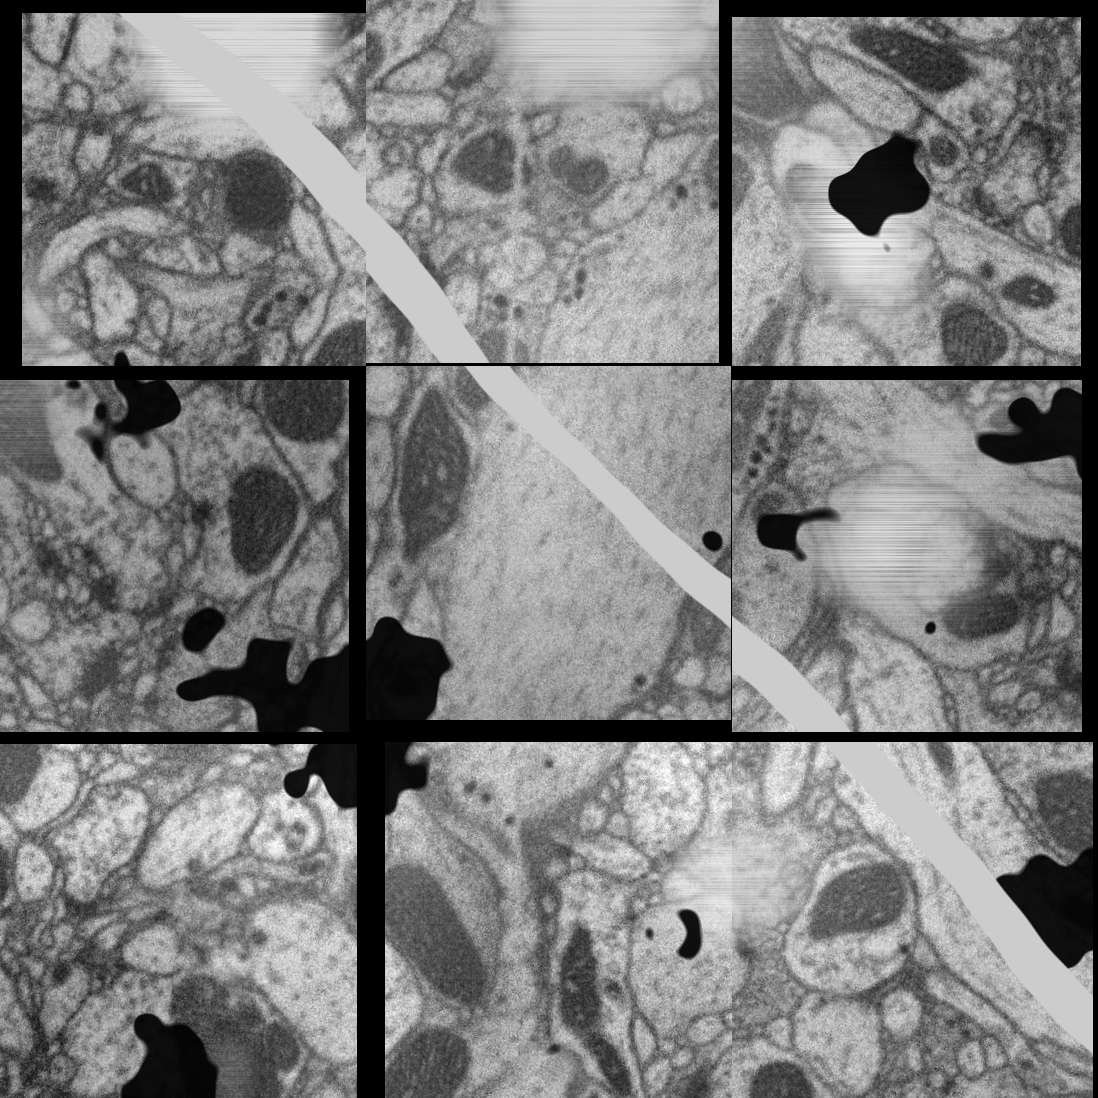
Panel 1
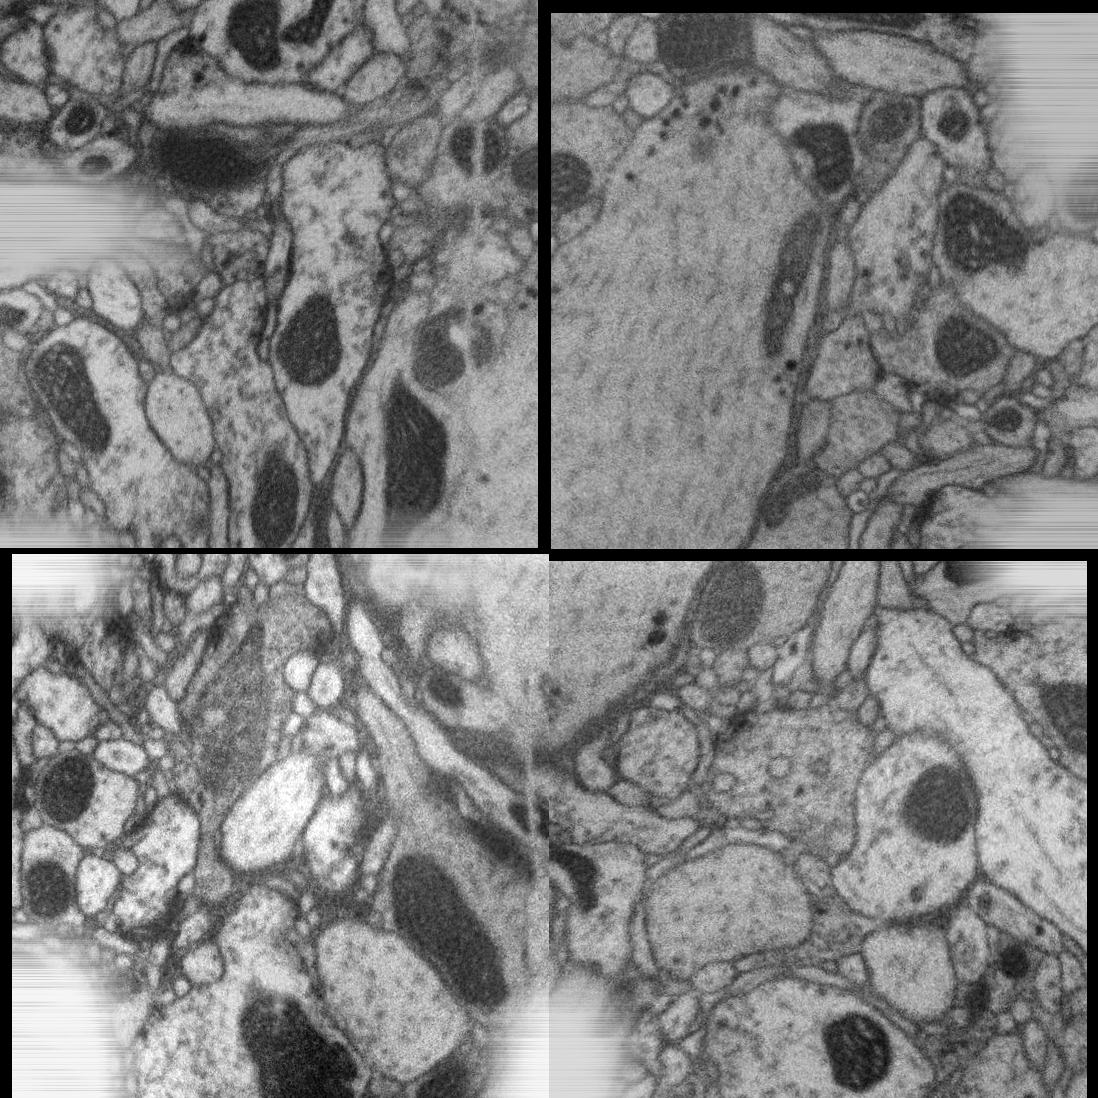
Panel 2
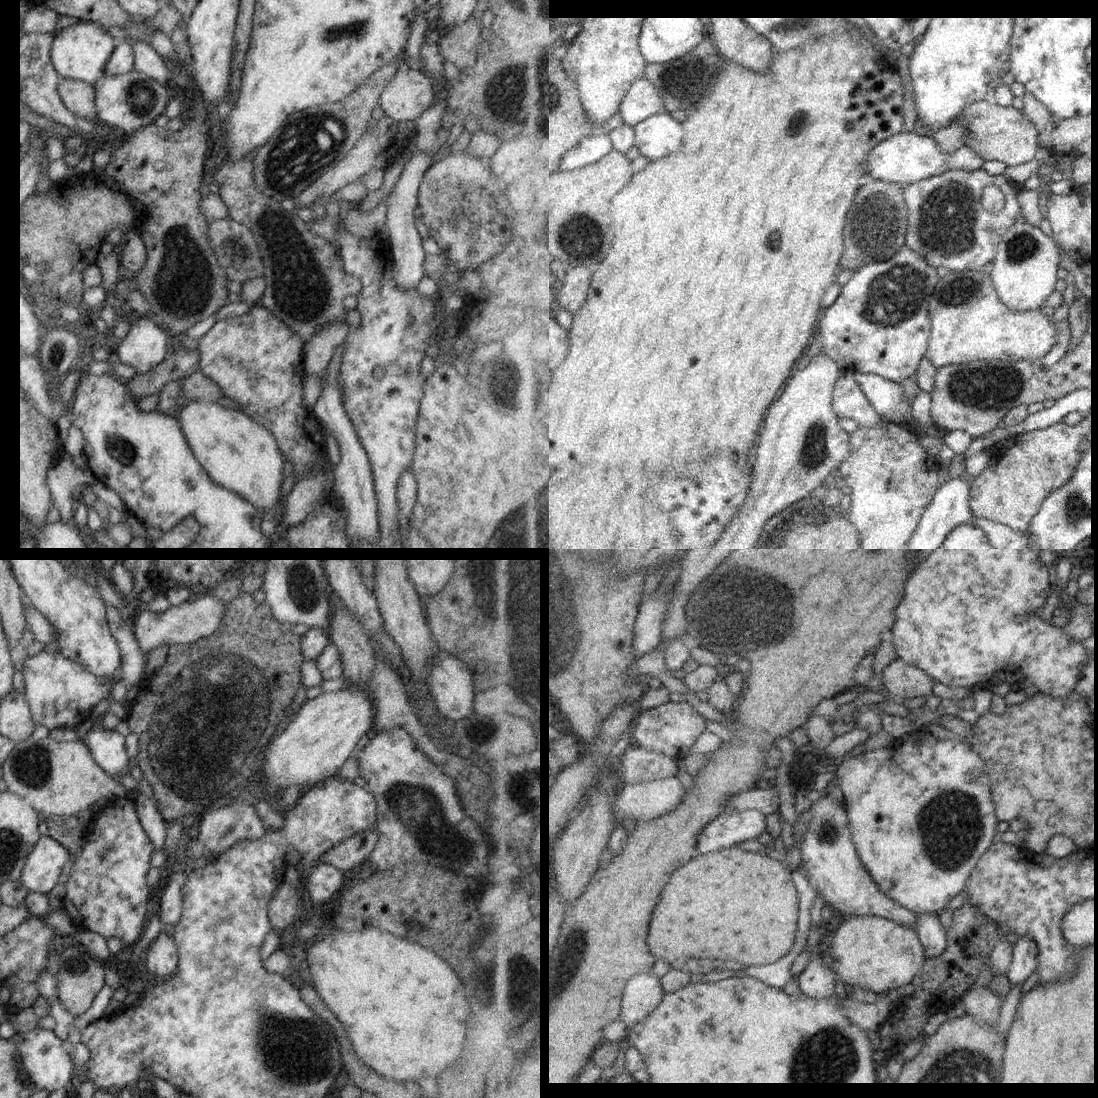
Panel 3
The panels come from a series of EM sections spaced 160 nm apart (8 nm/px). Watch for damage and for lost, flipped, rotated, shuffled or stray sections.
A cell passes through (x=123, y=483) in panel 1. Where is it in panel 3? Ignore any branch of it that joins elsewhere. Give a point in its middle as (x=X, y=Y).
(x=240, y=455)

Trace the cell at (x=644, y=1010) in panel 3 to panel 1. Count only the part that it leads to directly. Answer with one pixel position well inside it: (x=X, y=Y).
(x=658, y=1075)

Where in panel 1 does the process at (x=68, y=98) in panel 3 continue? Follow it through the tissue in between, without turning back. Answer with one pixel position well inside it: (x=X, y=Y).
(x=28, y=83)

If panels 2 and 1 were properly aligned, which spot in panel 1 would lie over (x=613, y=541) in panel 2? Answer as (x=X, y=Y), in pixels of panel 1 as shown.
(x=600, y=545)

